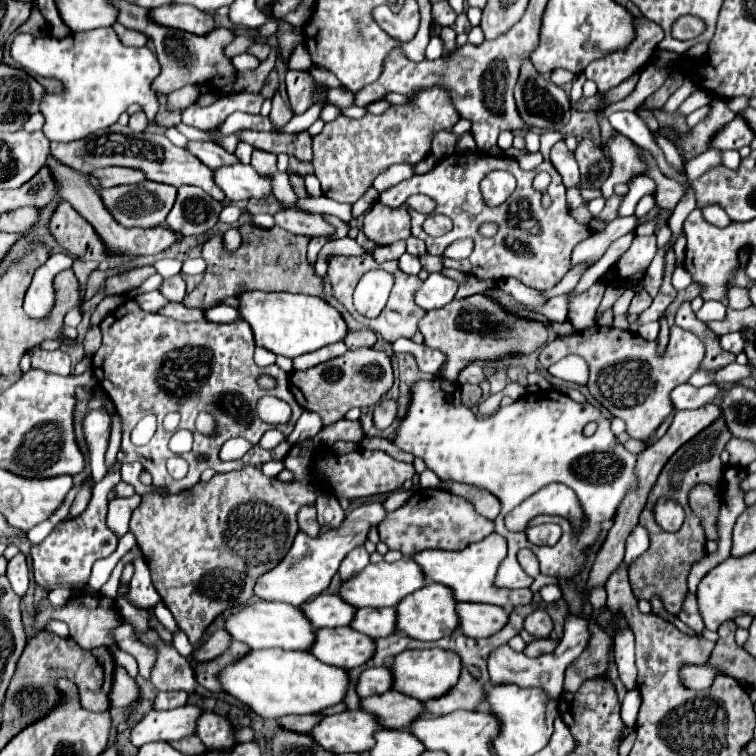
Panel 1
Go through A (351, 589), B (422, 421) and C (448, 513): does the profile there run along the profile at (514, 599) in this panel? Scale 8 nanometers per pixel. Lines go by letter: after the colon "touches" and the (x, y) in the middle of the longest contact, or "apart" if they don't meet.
A: touches (420, 569)
B: touches (500, 563)
C: touches (449, 549)

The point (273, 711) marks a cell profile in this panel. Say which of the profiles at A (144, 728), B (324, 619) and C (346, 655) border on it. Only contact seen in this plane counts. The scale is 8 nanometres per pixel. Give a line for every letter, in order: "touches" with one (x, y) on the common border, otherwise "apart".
A: apart
B: apart
C: touches (324, 662)

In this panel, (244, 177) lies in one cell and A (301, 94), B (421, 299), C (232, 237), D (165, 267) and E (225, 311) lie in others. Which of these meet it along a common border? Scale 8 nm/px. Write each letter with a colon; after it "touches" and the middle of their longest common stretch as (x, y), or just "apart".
A: apart
B: apart
C: apart
D: apart
E: apart

